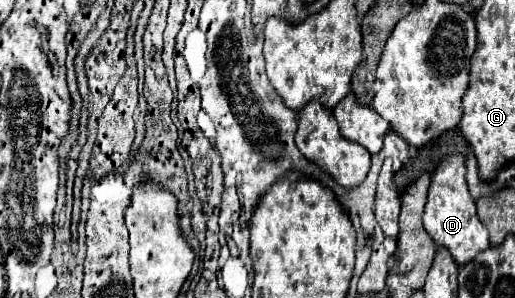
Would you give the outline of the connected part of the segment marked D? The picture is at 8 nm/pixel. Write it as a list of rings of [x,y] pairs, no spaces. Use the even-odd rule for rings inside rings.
[[[449,155],[433,173],[429,197],[423,213],[425,231],[431,235],[437,247],[445,247],[457,265],[471,263],[481,251],[489,247],[487,227],[479,221],[475,211],[475,201],[469,195],[465,181],[465,161],[461,155]]]

